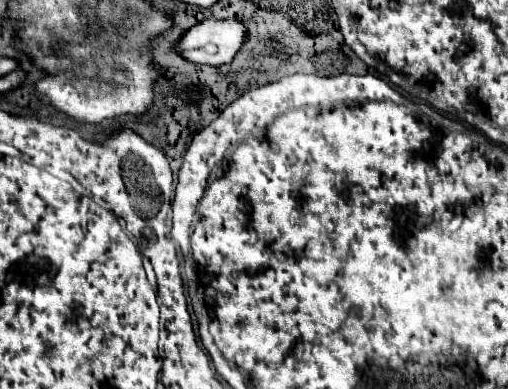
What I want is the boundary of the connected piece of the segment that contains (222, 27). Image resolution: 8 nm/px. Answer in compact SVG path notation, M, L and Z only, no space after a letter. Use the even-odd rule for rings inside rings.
M204 20L184 34L178 52L192 62L222 66L230 64L248 42L248 28L238 20Z

